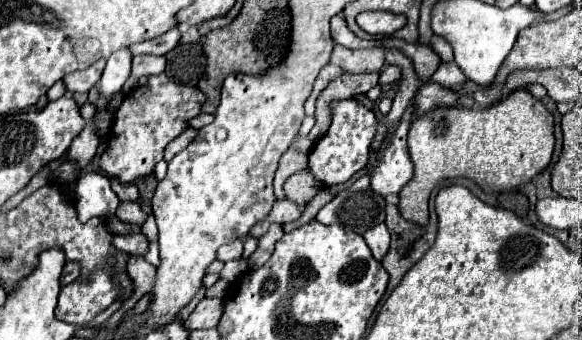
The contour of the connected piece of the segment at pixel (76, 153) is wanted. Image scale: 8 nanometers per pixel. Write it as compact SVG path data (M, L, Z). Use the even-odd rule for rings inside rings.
M89 121L85 125L85 129L73 139L67 155L69 159L75 159L79 163L79 167L83 169L83 163L91 161L95 151L99 147L99 135L97 135L97 123L95 121Z

